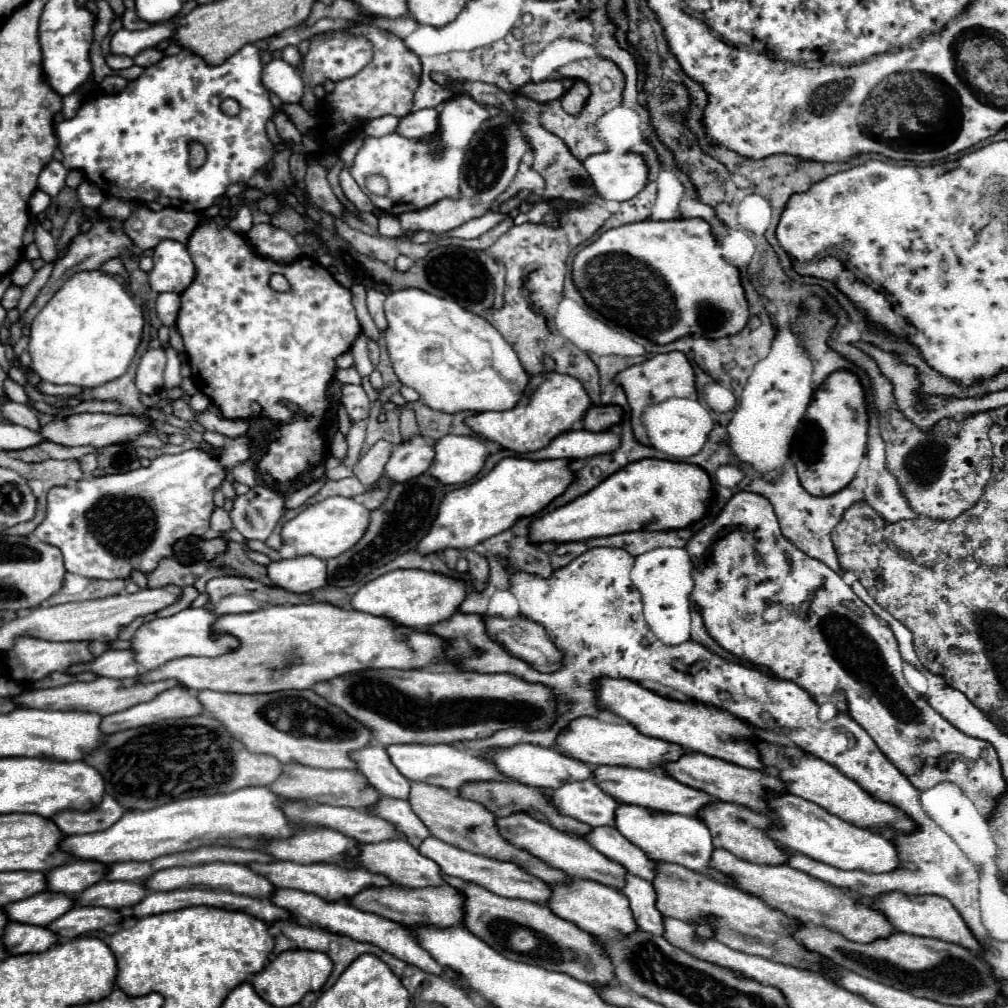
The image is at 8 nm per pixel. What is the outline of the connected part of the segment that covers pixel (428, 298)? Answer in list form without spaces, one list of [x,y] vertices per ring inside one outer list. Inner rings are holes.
[[[404,288],[388,294],[384,302],[384,312],[388,318],[386,344],[396,376],[404,386],[414,388],[420,400],[434,410],[456,414],[456,412],[488,412],[488,410],[512,410],[528,382],[530,376],[522,368],[514,348],[492,328],[488,320],[472,312],[464,312],[454,300],[444,300],[432,296],[420,288]]]

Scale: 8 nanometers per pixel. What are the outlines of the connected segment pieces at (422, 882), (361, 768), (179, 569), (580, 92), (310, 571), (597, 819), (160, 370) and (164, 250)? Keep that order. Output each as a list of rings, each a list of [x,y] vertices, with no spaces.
[[[404,838],[388,840],[388,842],[378,842],[378,844],[362,844],[360,846],[358,862],[360,862],[360,866],[368,868],[370,872],[388,876],[398,886],[406,886],[406,888],[430,888],[430,886],[444,886],[446,884],[444,878],[442,878],[444,874],[442,874],[440,866],[434,860],[422,856]]]
[[[372,742],[368,748],[354,752],[352,758],[358,764],[358,772],[362,772],[382,796],[408,800],[412,782],[406,776],[402,776],[398,768],[392,764],[386,746]]]
[[[162,558],[158,568],[148,574],[148,586],[150,588],[160,588],[166,584],[176,584],[176,586],[188,586],[196,582],[196,576],[190,574],[194,568],[194,564],[180,564],[174,558]]]
[[[578,80],[578,82],[572,86],[572,92],[568,92],[568,96],[564,96],[562,108],[564,108],[568,114],[578,116],[578,114],[584,110],[588,98],[590,98],[590,88],[588,88],[584,82]]]
[[[296,556],[268,564],[270,580],[288,592],[312,592],[328,584],[328,568],[322,558]]]
[[[594,780],[584,782],[568,782],[558,790],[548,790],[556,808],[582,820],[590,826],[616,826],[616,808],[622,806],[616,798],[608,796]]]
[[[162,348],[150,350],[140,358],[138,374],[136,374],[136,386],[142,394],[158,394],[164,388],[164,366],[166,366],[166,354]]]
[[[162,240],[152,254],[154,270],[150,272],[150,286],[156,292],[184,292],[194,276],[196,268],[188,254],[186,244],[176,240]]]

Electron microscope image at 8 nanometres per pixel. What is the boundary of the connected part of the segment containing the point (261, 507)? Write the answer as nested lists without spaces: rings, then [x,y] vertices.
[[[254,486],[248,494],[234,500],[230,518],[246,540],[264,542],[286,514],[286,494],[266,486]]]

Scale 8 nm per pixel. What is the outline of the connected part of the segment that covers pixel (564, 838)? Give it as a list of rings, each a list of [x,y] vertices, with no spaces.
[[[516,812],[506,818],[498,818],[498,824],[500,824],[500,830],[504,832],[506,840],[512,840],[512,844],[516,844],[518,848],[528,848],[528,852],[542,858],[546,864],[564,870],[574,878],[594,880],[594,882],[600,882],[600,884],[606,884],[612,888],[624,888],[624,884],[626,884],[628,870],[620,862],[608,860],[608,856],[604,856],[602,852],[596,852],[596,848],[592,848],[584,838],[580,838],[576,834],[556,830],[548,822],[540,822],[526,812]]]

